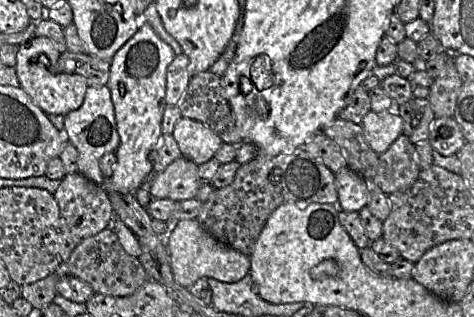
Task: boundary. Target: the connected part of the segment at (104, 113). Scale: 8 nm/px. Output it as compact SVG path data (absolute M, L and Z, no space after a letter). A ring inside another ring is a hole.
M106 85L102 87L88 87L81 107L64 116L64 128L68 141L78 151L77 172L101 186L106 179L100 171L99 160L105 153L114 152L119 145L114 106L109 88Z

